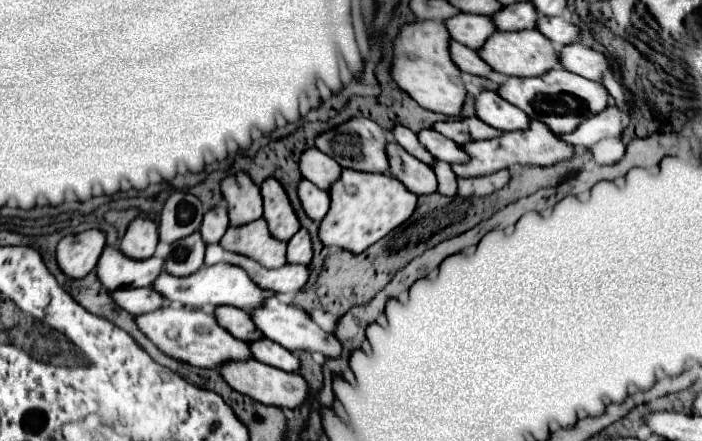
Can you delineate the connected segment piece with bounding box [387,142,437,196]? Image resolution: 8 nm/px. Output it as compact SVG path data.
M389 142L387 144L387 156L391 164L391 172L415 194L433 194L437 192L437 180L435 172L429 164L423 164L409 152L405 152L399 144Z

